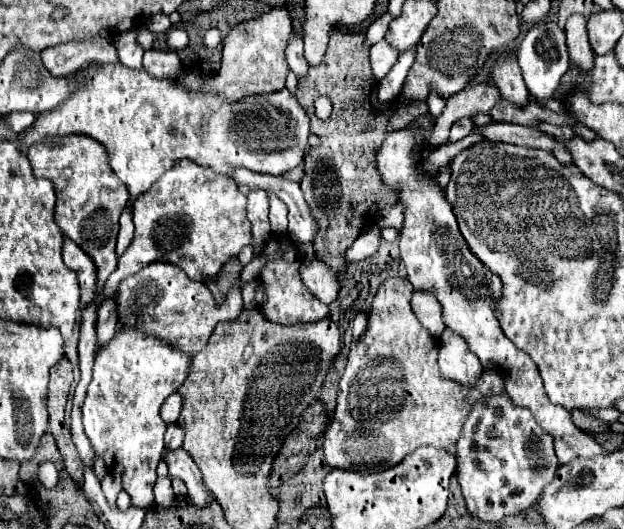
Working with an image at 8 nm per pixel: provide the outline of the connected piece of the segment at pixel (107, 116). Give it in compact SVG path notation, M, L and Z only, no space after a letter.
M116 62L84 68L78 82L70 82L70 96L54 110L38 114L36 122L18 134L18 148L30 148L40 138L68 134L82 134L102 144L108 152L110 168L124 182L130 196L138 198L138 194L144 194L156 182L156 178L160 178L160 172L170 170L182 158L212 168L216 174L228 178L232 178L236 168L248 168L262 174L286 174L302 164L310 136L310 120L294 94L290 94L286 88L274 94L242 98L242 102L228 102L226 98L204 90L188 90L176 80L154 78L144 68L132 70Z

